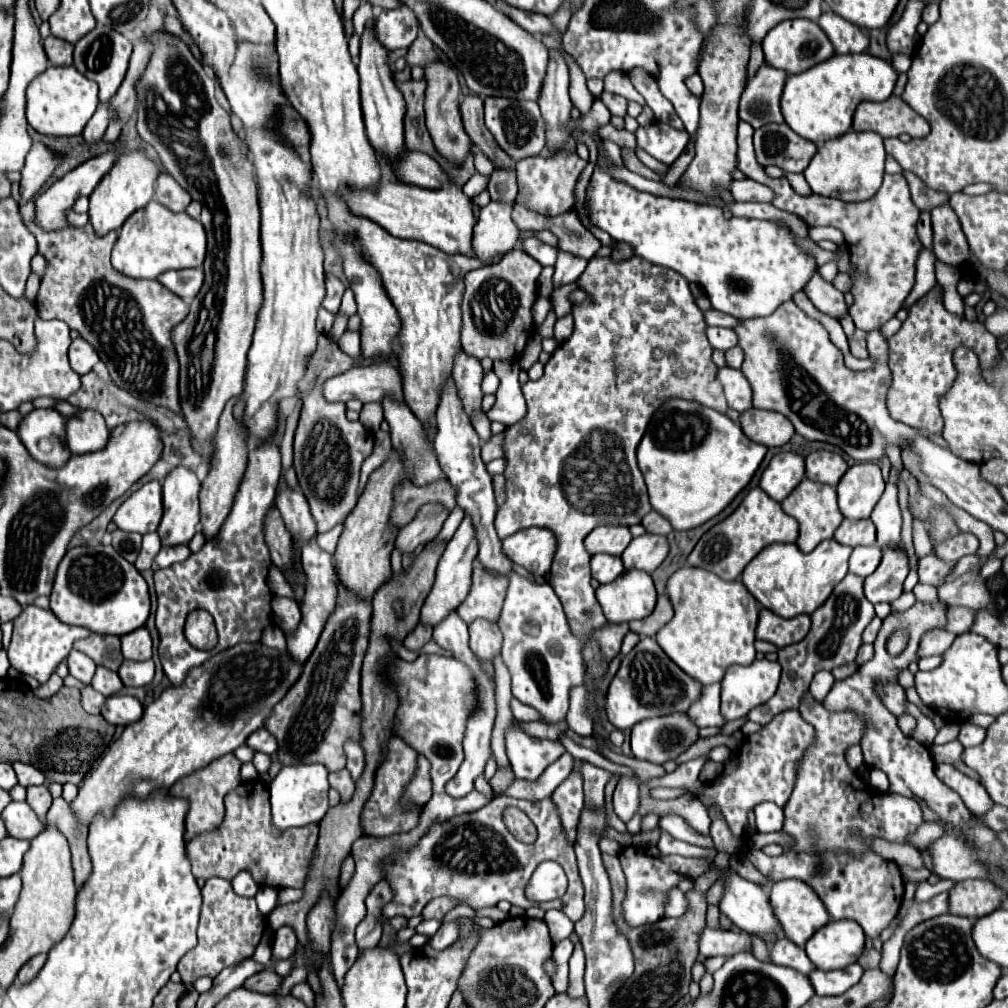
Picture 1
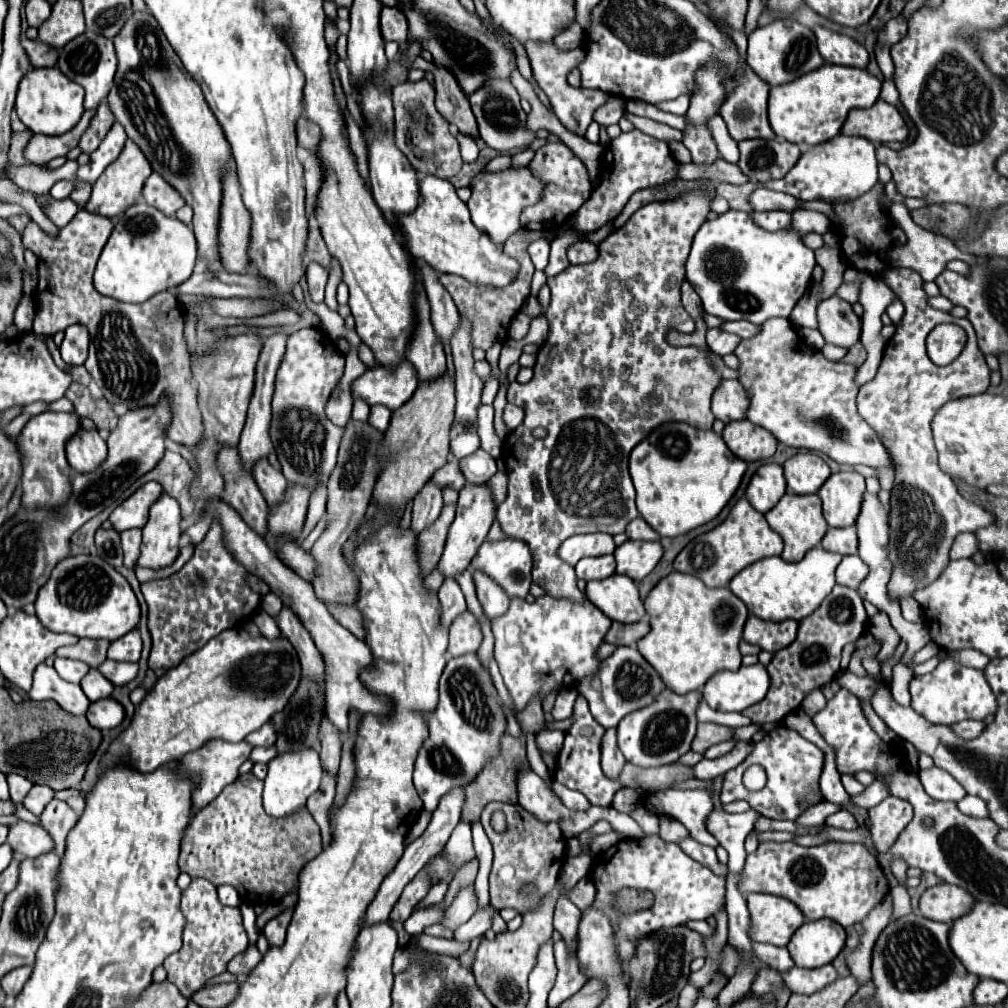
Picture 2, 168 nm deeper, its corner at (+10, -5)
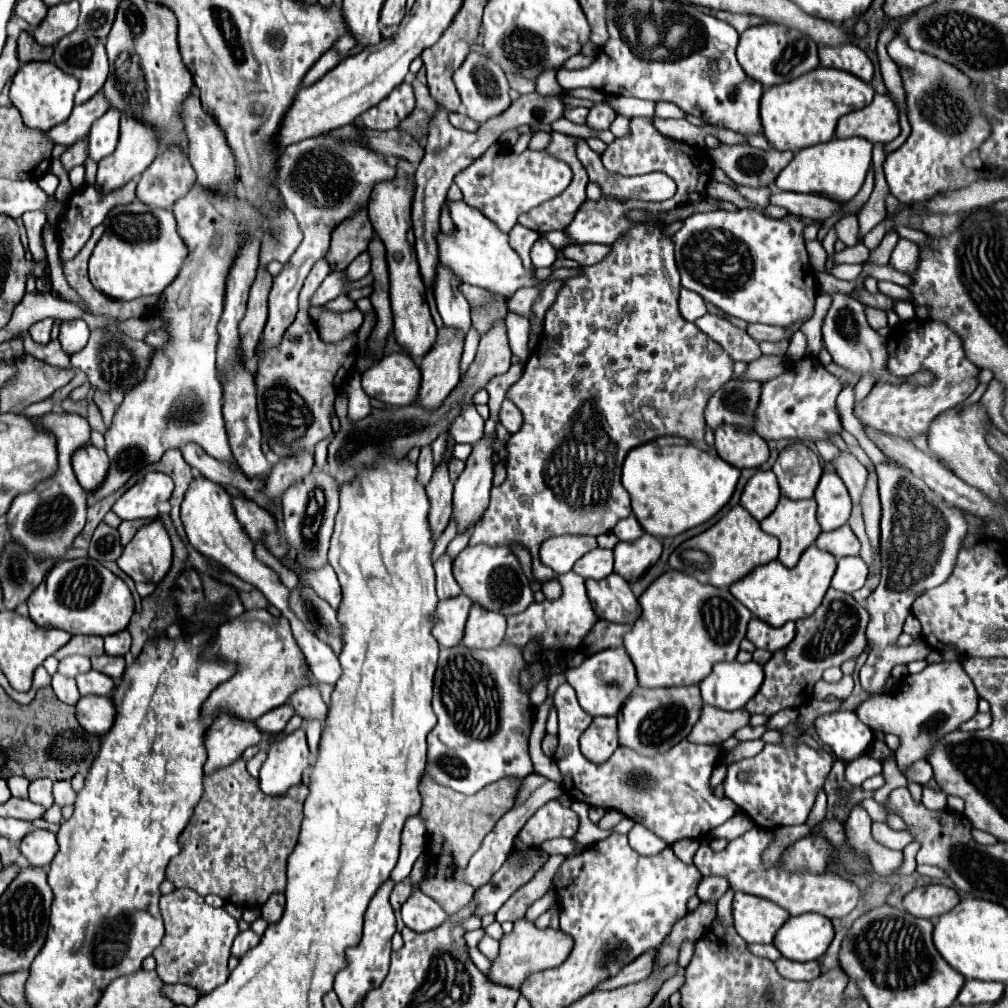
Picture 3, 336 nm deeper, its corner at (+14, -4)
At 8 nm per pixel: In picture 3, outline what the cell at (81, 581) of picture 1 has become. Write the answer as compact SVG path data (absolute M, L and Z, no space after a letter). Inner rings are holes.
M90 557L56 563L46 581L28 599L30 619L40 627L54 627L72 635L112 635L124 631L134 615L134 599L128 585Z

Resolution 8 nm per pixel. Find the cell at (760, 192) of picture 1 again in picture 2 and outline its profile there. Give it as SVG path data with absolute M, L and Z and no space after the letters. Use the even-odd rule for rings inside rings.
M760 186L752 196L750 196L750 204L754 206L754 210L786 210L786 212L794 212L802 206L802 200L784 194L784 192L776 192L770 188Z

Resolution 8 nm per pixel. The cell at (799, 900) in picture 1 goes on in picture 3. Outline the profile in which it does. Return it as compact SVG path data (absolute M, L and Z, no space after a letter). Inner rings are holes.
M736 893L732 903L734 929L746 943L772 943L778 929L790 919L788 911L764 897Z

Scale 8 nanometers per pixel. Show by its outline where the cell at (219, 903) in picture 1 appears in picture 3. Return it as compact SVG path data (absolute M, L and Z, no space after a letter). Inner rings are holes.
M184 887L184 889L176 889L168 895L160 897L160 911L164 917L164 925L166 925L166 935L162 945L154 951L154 959L158 963L156 971L158 977L164 983L186 983L192 985L196 989L200 989L204 995L210 993L214 987L222 985L228 979L228 959L230 959L230 947L234 937L240 933L238 929L238 921L226 911L226 909L216 909L210 907L208 903L204 903L204 897L198 895L196 891Z

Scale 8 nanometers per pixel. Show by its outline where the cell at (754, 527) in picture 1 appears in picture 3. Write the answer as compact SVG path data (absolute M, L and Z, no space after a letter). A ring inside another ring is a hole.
M740 505L732 507L716 525L708 531L684 541L670 555L670 567L692 575L700 583L724 587L742 579L754 567L770 563L778 557L778 539L760 529L760 523Z

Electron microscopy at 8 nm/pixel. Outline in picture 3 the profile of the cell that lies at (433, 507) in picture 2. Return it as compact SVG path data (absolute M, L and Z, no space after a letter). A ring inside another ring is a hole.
M422 447L420 459L418 459L416 467L418 467L418 481L426 487L428 481L432 479L432 473L434 473L434 465L432 465L432 449L430 449L430 447Z

